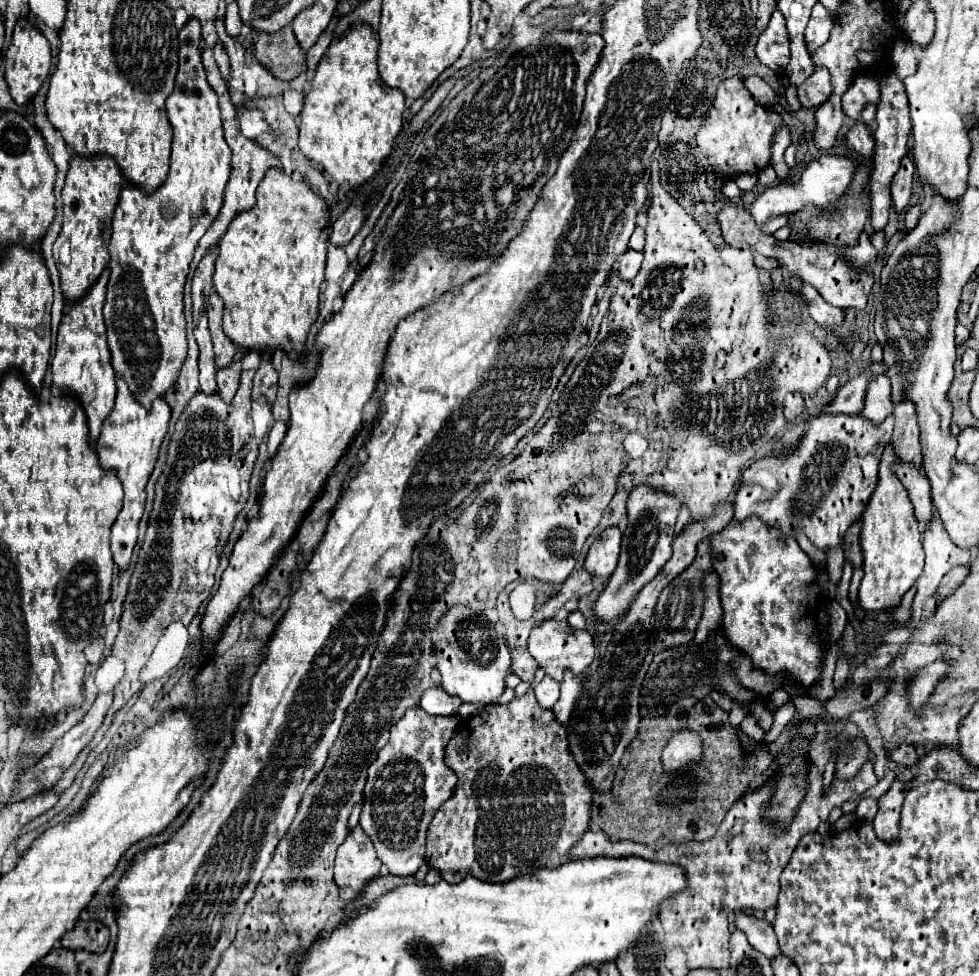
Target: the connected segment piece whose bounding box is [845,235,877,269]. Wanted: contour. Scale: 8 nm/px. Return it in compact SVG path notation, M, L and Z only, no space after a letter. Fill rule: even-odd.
M861 235L861 237L859 237L859 245L855 245L855 247L851 247L851 249L845 251L847 259L849 259L851 265L857 267L857 269L861 269L861 267L865 267L865 265L871 265L871 263L875 261L877 251L873 249L873 245L871 245L869 239L871 239L869 235Z

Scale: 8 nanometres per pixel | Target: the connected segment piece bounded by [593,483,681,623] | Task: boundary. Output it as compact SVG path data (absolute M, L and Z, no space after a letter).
M641 483L633 487L629 501L627 501L627 515L629 523L623 533L621 543L621 557L615 573L611 575L607 587L599 593L597 601L593 603L593 613L603 623L619 623L621 617L627 613L631 603L635 601L637 593L663 569L667 559L671 557L671 541L675 533L675 521L679 515L681 501L665 491L651 487L649 483Z

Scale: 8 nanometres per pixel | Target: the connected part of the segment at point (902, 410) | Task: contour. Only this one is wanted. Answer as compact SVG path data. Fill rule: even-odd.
M901 401L895 405L895 431L891 437L891 445L897 449L897 459L911 463L913 467L921 467L921 443L919 443L919 425L915 417L915 409L911 401Z

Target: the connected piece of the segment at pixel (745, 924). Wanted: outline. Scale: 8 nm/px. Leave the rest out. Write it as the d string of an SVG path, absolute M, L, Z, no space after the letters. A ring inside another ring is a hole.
M737 913L735 915L735 927L747 935L747 941L753 949L761 951L765 957L773 959L781 953L777 945L777 937L773 931L773 925L767 919L757 919L751 915Z

